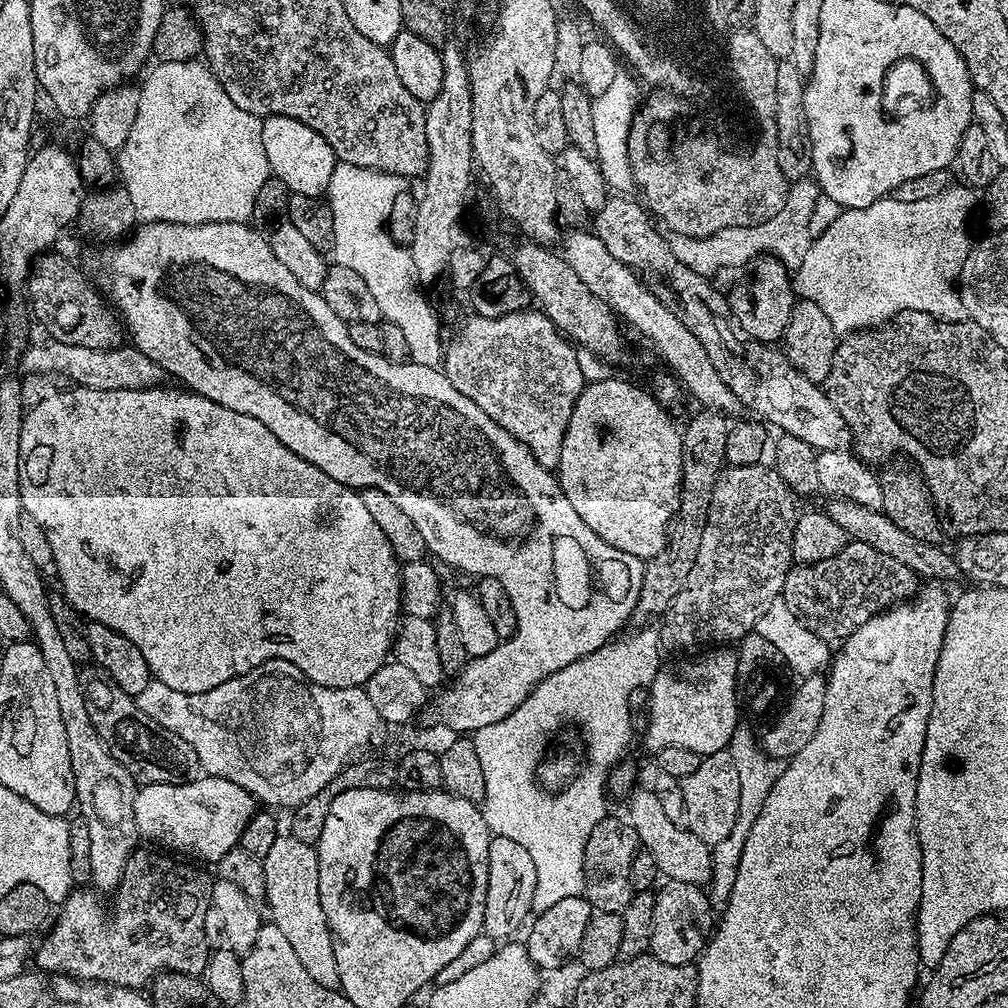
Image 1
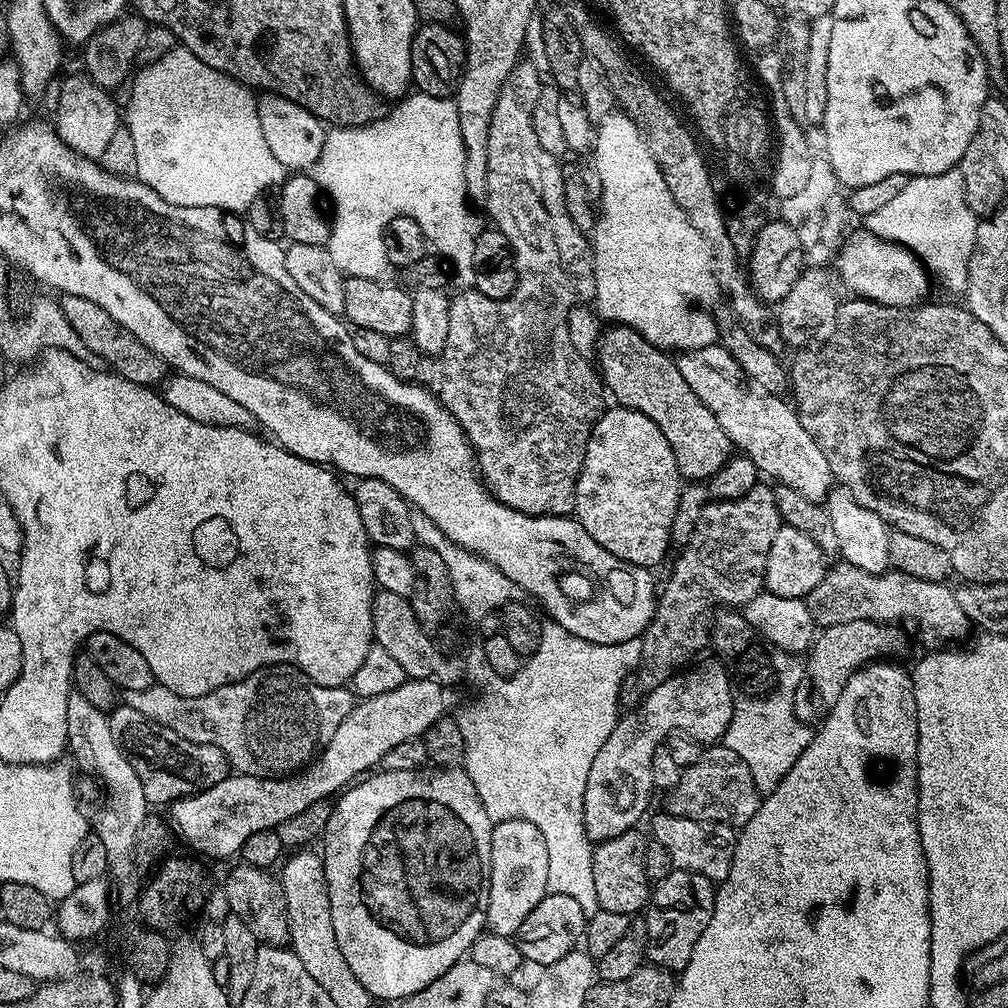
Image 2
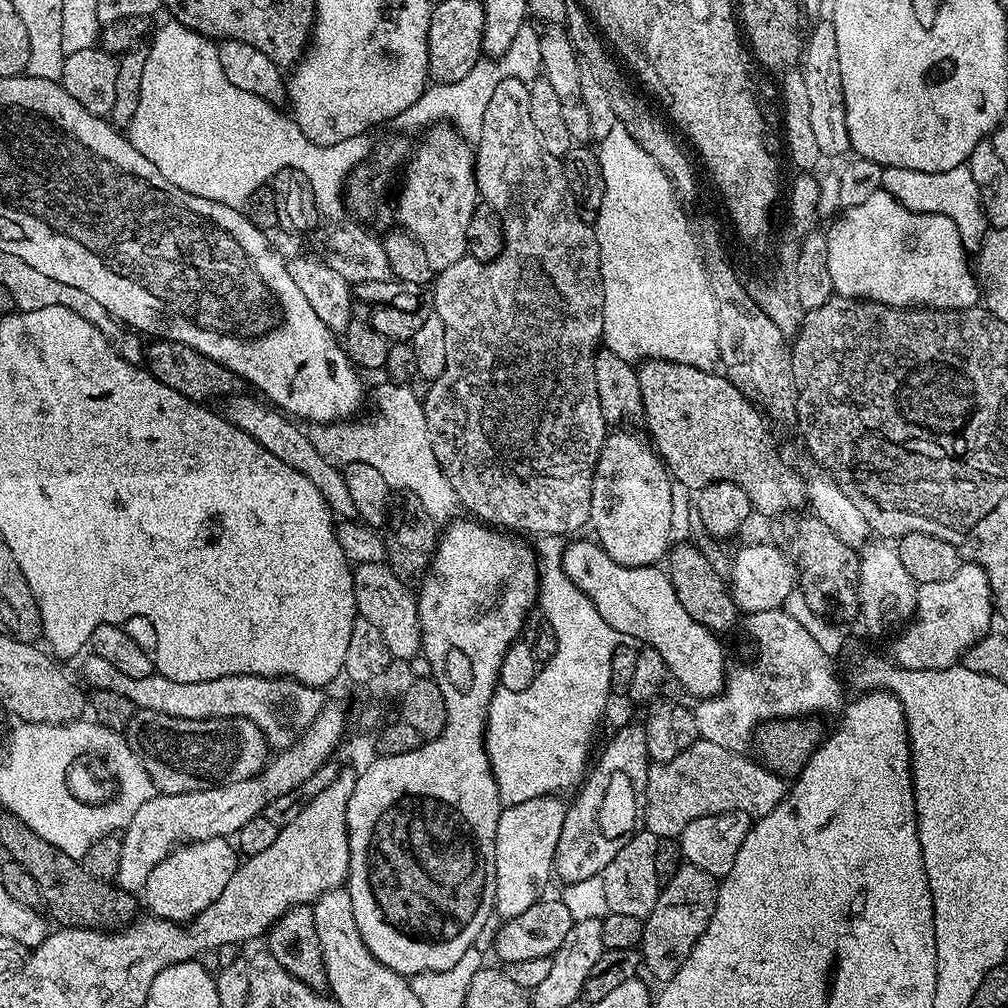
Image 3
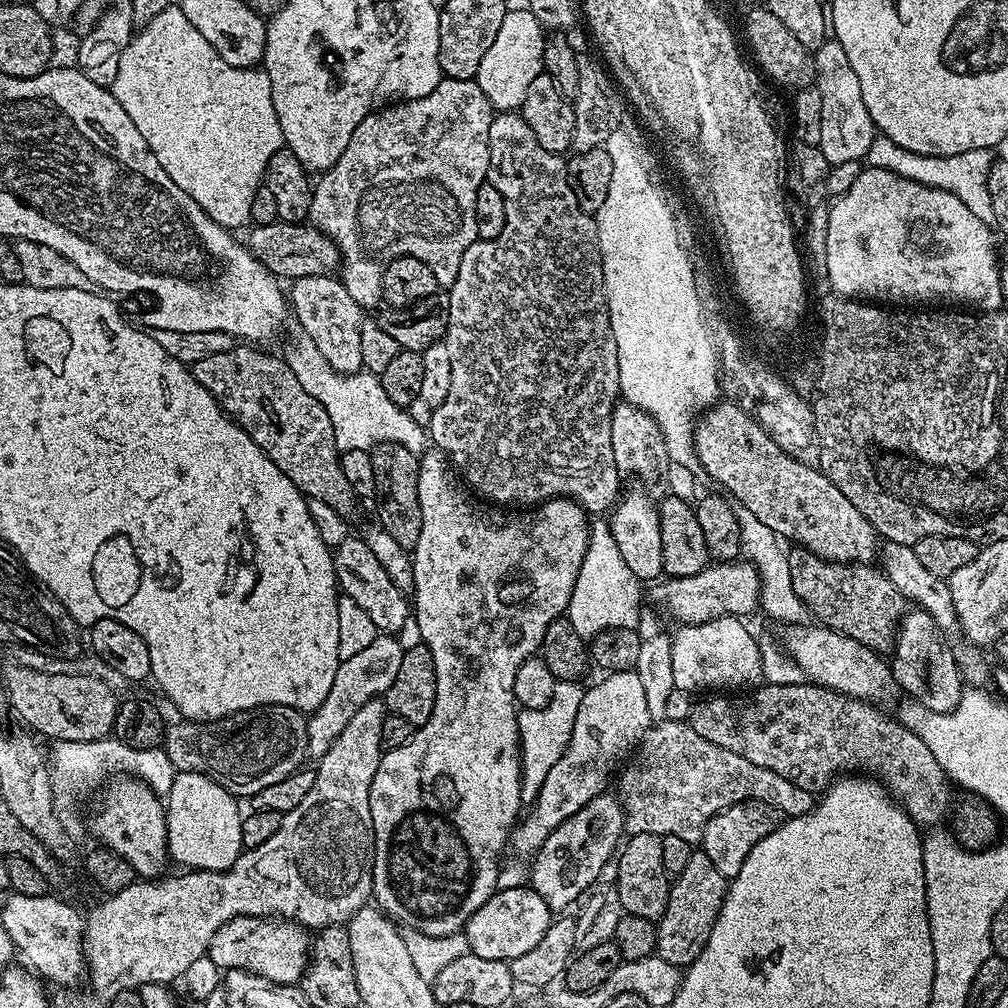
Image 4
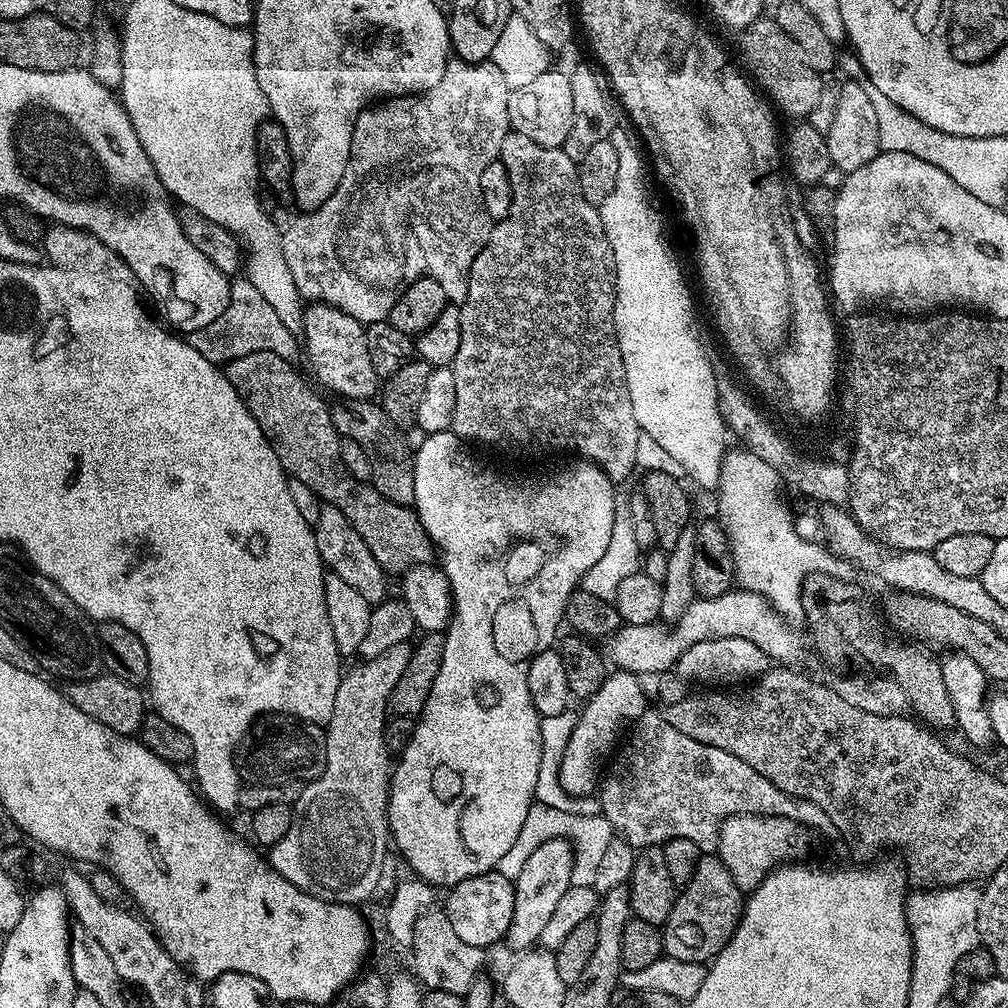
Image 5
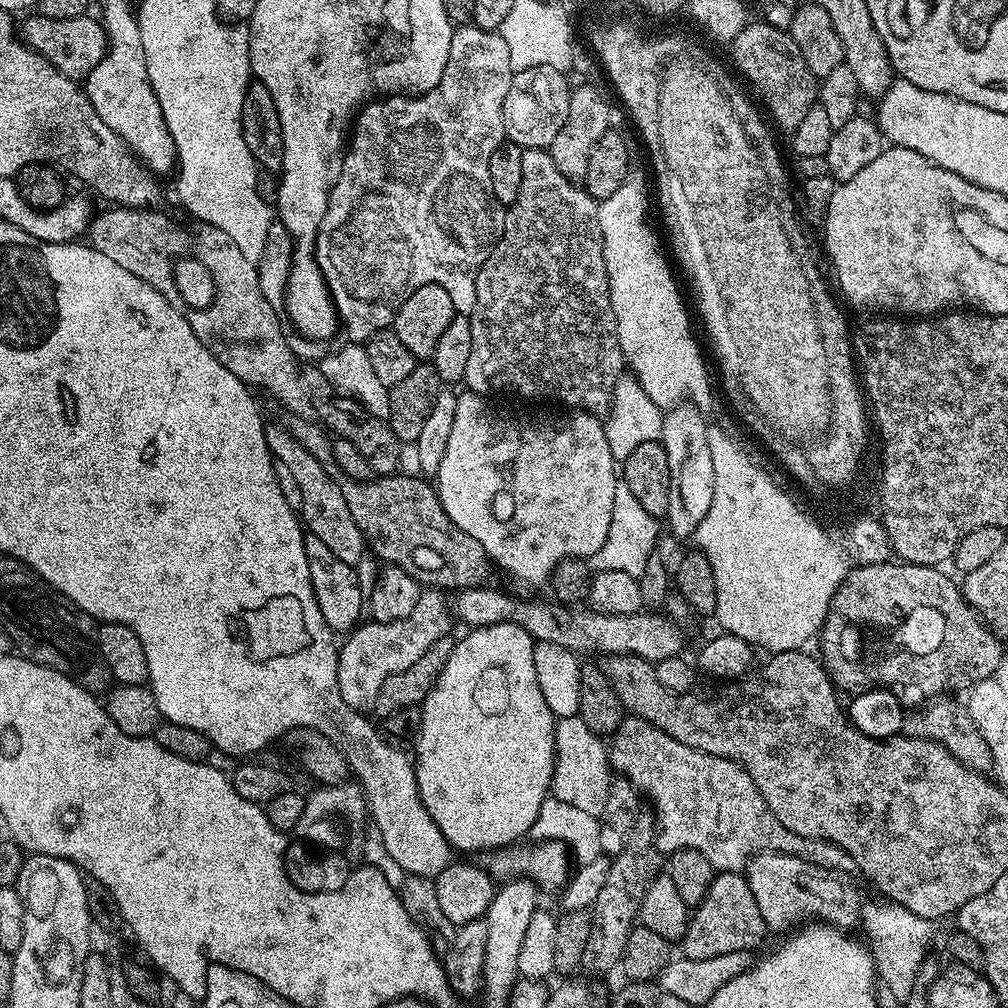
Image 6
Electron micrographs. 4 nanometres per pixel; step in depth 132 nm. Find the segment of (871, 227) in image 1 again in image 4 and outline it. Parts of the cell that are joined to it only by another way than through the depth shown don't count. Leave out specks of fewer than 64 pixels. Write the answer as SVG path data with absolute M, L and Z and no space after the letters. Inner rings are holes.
M876 135L866 157L867 167L878 170L890 170L902 178L916 180L919 184L929 184L932 188L941 188L966 202L973 214L978 214L982 222L994 225L994 210L990 207L990 190L986 190L986 178L990 174L993 153L987 148L982 150L966 150L966 154L953 156L923 156L910 150L902 150L898 142L890 142L890 138Z

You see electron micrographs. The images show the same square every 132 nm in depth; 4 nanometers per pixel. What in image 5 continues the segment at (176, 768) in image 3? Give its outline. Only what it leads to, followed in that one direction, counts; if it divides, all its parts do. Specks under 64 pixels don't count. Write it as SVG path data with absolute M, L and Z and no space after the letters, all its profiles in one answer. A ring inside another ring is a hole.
M265 714L249 727L240 741L234 753L235 767L239 775L252 784L314 780L322 774L326 762L324 733L321 725L308 724L297 716Z

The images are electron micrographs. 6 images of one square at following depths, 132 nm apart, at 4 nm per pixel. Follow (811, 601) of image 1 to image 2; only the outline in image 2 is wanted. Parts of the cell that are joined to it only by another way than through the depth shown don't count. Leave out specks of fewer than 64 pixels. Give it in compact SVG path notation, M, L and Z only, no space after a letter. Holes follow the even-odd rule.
M837 562L829 567L822 582L810 590L806 603L814 624L820 628L859 620L900 622L903 616L909 616L924 639L925 649L940 650L955 645L952 644L955 640L969 639L968 615L962 606L958 606L956 593L948 586L938 580L923 580L897 570L867 572L854 564Z

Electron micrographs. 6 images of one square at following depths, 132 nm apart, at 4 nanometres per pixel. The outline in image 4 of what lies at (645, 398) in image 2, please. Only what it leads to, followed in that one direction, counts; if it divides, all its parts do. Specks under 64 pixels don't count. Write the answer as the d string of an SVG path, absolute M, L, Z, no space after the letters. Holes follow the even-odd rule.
M717 402L707 409L697 419L696 430L694 433L694 443L696 446L696 454L699 460L699 467L718 483L722 484L724 489L738 504L745 507L746 510L750 510L751 514L768 526L770 530L776 532L776 535L783 538L785 541L793 540L793 545L810 550L815 554L819 560L829 560L835 564L869 564L873 563L873 560L878 556L878 544L876 548L876 540L878 541L878 533L875 528L872 527L866 517L858 510L858 506L854 506L854 502L850 502L850 498L846 498L846 494L842 494L842 490L838 490L838 486L834 486L834 482L830 482L830 478L826 478L826 474L820 471L819 467L812 467L810 465L803 465L802 462L798 462L796 458L790 458L790 454L786 454L786 450L782 450L782 446L778 446L778 442L774 442L774 438L770 438L770 434L766 434L766 430L762 430L760 423L755 420L750 414L746 414L746 410L742 410L738 405L731 402Z

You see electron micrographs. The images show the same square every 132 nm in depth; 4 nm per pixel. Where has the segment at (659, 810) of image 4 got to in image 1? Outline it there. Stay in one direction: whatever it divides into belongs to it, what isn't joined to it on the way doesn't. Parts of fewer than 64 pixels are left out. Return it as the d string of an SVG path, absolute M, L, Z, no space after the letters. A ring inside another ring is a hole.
M727 750L703 757L698 770L694 770L694 774L686 774L680 785L684 799L684 824L688 831L710 846L722 842L722 838L734 830L734 822L738 818L740 787L738 766L734 766L734 758Z

